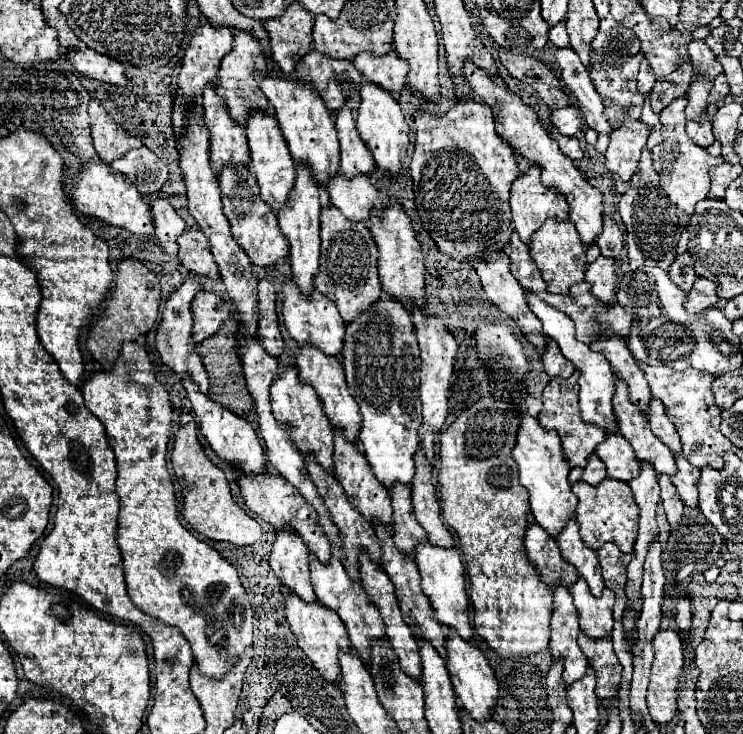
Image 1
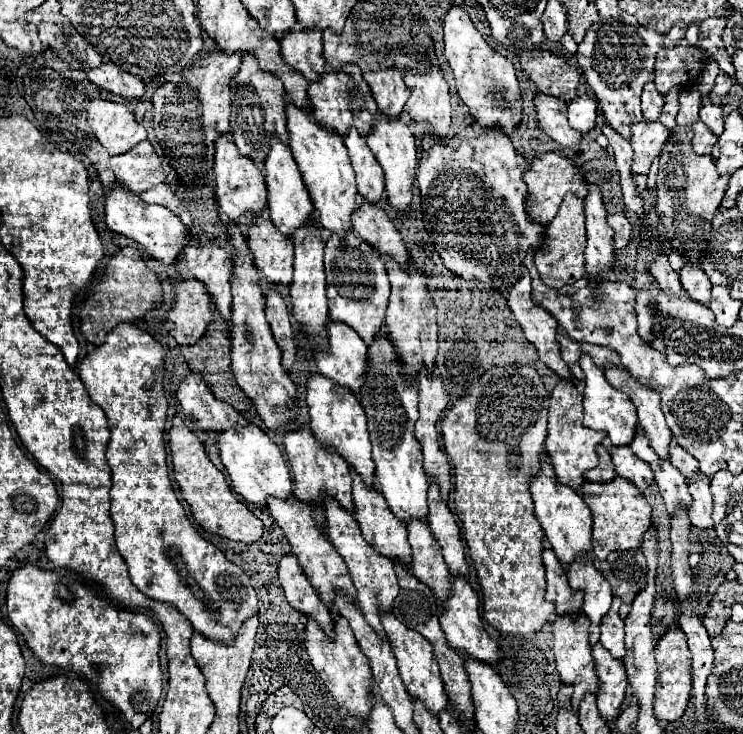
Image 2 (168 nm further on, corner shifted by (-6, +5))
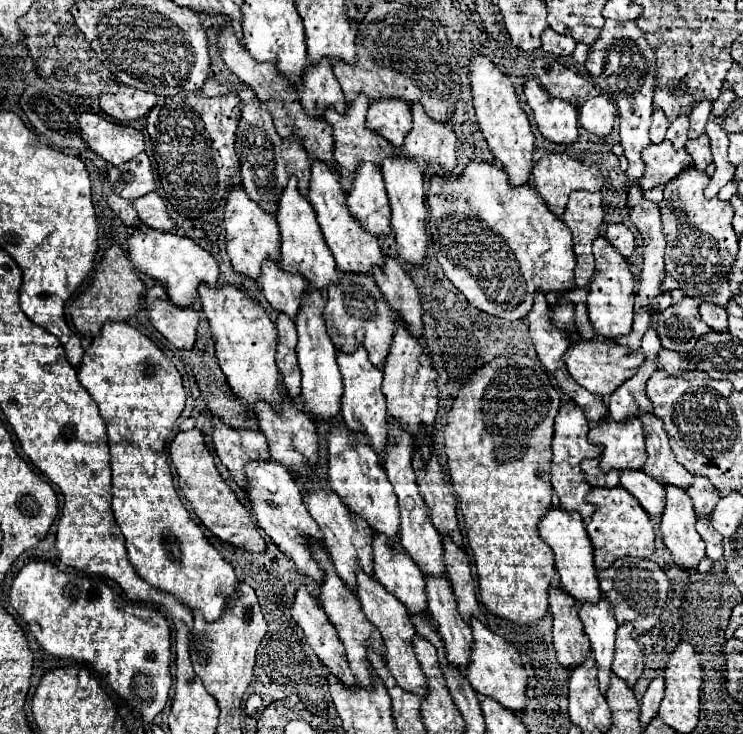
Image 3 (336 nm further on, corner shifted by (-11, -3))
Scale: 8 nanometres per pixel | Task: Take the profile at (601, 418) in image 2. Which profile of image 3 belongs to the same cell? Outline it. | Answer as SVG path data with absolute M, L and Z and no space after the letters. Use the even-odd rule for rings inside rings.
M606 418L592 426L588 440L604 448L600 458L600 468L604 472L642 470L648 458L644 448L644 430L638 418L630 418L620 424Z

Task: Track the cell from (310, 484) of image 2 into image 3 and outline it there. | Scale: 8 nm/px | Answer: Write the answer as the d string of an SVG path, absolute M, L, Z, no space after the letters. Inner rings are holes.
M308 482L308 494L304 496L304 504L310 510L310 516L318 522L322 534L324 534L324 544L326 550L334 562L336 574L340 576L340 580L352 590L356 592L356 574L358 570L364 570L370 578L374 578L374 570L372 570L372 530L364 524L364 520L360 520L360 516L352 514L342 500L330 492L328 488L316 486L316 482Z

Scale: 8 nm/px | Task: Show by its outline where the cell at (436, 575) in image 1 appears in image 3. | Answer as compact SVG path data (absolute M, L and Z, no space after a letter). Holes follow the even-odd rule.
M472 618L472 634L474 634L474 648L470 654L470 664L466 670L466 678L472 684L472 688L482 694L490 696L496 702L500 702L504 708L512 712L524 712L528 698L526 698L526 686L528 686L528 674L520 664L520 656L516 648L506 642L502 636L490 632L480 620Z

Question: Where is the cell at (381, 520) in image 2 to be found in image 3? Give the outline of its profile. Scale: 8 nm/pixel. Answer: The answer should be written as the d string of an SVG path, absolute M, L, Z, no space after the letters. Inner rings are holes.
M374 534L374 576L410 614L428 612L424 574L402 548L388 546L384 534Z

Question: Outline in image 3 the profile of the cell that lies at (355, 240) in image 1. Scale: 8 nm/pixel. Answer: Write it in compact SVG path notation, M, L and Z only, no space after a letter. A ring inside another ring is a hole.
M340 274L340 284L328 288L328 302L326 302L326 316L328 322L328 336L332 344L340 352L354 352L356 348L366 348L368 360L374 366L384 364L390 344L396 329L393 312L388 308L388 302L380 294L372 276L366 274ZM354 280L360 280L360 286L354 286Z

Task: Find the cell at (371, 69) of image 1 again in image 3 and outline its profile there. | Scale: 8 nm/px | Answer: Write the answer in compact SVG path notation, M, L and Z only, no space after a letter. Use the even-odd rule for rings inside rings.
M394 98L372 102L368 108L366 126L368 130L386 138L392 146L400 148L404 144L404 138L408 136L408 130L412 130L410 106Z

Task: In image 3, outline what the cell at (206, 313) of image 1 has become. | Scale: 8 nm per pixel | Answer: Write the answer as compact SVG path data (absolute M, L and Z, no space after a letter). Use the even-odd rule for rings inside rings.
M156 284L146 292L146 310L152 326L176 348L190 350L196 342L200 314L194 308L176 308L170 304L164 286Z

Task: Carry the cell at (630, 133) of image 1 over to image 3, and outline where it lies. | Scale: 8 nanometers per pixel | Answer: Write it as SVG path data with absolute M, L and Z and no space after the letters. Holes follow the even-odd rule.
M668 140L660 144L650 144L642 150L642 160L646 164L642 190L652 190L656 186L666 186L680 170L688 170L694 166L690 154L686 150L676 152Z

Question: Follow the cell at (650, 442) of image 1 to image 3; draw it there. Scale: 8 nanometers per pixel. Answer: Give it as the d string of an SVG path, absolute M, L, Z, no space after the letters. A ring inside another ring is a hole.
M666 486L666 508L660 522L660 532L672 560L682 570L696 570L704 558L704 540L696 532L696 512L684 490Z

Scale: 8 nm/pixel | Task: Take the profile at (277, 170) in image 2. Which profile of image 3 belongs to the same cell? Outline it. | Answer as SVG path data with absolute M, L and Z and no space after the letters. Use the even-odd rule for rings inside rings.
M290 178L286 190L280 196L280 208L278 208L278 226L280 226L280 234L282 234L282 258L280 264L286 272L290 274L302 274L312 288L326 292L328 286L338 282L338 270L336 270L336 262L332 258L332 252L328 250L324 238L322 238L322 230L316 222L316 214L314 208L310 206L310 202L298 192L296 188L296 178Z

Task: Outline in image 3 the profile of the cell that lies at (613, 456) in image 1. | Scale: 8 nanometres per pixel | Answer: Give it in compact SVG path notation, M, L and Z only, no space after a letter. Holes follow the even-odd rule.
M626 470L620 472L620 486L626 488L632 496L636 496L636 500L650 518L660 520L666 502L666 490L660 488L654 478L650 478L642 470Z

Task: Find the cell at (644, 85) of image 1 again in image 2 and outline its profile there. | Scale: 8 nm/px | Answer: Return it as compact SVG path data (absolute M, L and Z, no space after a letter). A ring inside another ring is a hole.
M649 80L643 88L643 114L645 120L657 120L663 108L663 94L659 94L659 90L655 88L653 80Z

